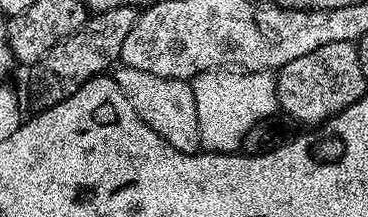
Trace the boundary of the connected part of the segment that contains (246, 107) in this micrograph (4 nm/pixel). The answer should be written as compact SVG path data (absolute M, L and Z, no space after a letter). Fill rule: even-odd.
M236 68L208 70L191 82L195 92L195 108L199 116L201 150L210 154L231 154L245 145L247 132L264 118L278 113L277 79L263 70L242 72Z

